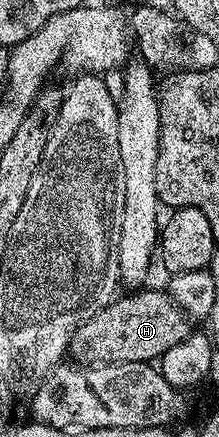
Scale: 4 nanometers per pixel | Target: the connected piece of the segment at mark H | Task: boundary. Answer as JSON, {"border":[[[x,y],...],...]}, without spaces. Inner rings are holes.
{"border":[[[145,287],[138,297],[118,296],[103,311],[91,315],[75,331],[71,357],[82,365],[118,365],[119,363],[156,362],[171,347],[191,335],[191,318],[179,308],[168,292]]]}

